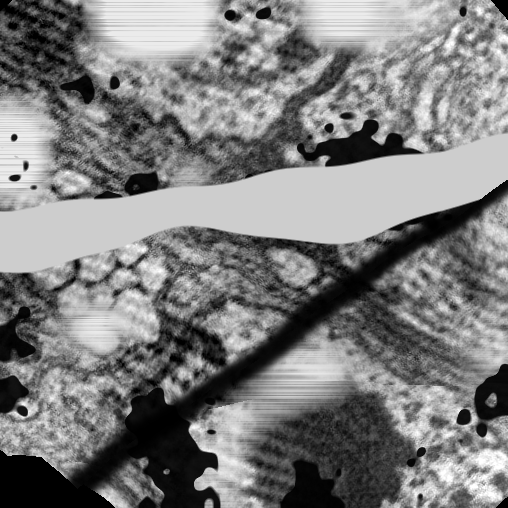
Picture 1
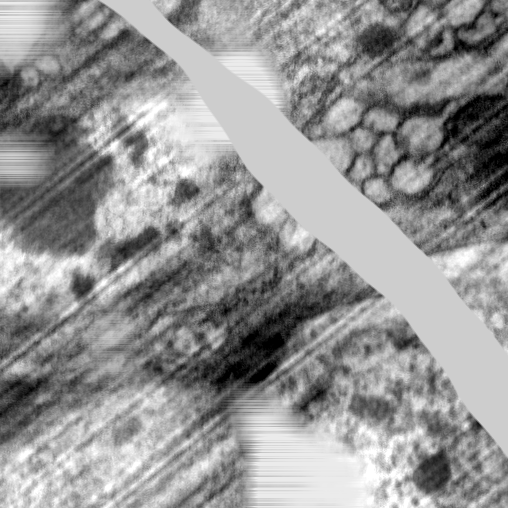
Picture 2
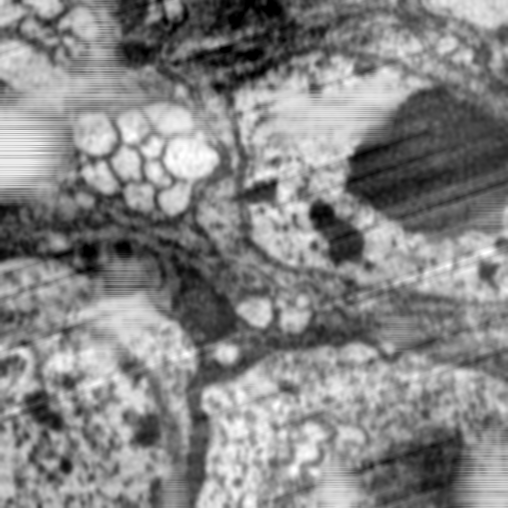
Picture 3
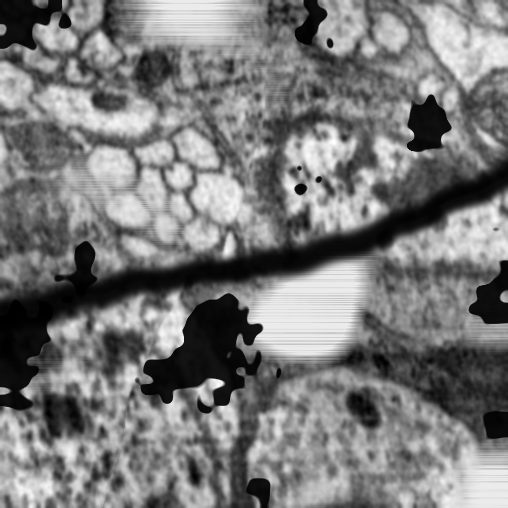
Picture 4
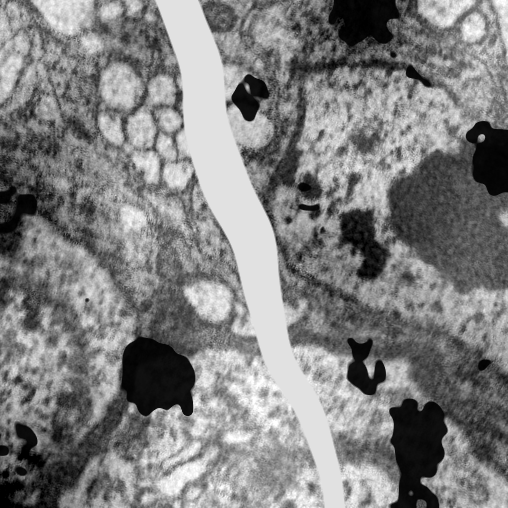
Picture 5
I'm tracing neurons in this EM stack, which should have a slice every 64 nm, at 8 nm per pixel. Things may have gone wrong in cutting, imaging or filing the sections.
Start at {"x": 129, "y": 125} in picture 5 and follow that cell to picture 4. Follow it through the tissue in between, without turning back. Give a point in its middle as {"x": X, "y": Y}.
{"x": 151, "y": 188}

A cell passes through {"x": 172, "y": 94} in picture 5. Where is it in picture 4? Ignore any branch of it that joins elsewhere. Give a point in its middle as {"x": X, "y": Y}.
{"x": 160, "y": 153}

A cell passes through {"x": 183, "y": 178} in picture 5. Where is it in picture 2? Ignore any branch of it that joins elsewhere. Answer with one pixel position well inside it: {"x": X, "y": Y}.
{"x": 298, "y": 238}

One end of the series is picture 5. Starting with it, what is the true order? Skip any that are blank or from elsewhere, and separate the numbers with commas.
5, 1, 3, 2, 4

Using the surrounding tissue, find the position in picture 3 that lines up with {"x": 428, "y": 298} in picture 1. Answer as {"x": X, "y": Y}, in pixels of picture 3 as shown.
{"x": 408, "y": 377}

